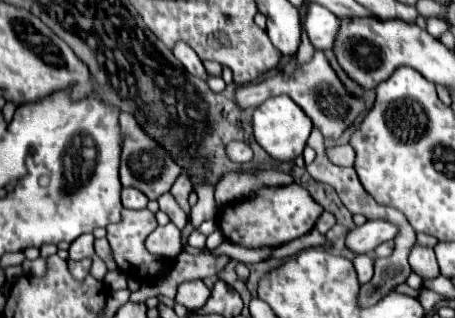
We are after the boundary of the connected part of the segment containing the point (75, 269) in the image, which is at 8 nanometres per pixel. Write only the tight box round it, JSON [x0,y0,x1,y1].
[68,258,90,280]

